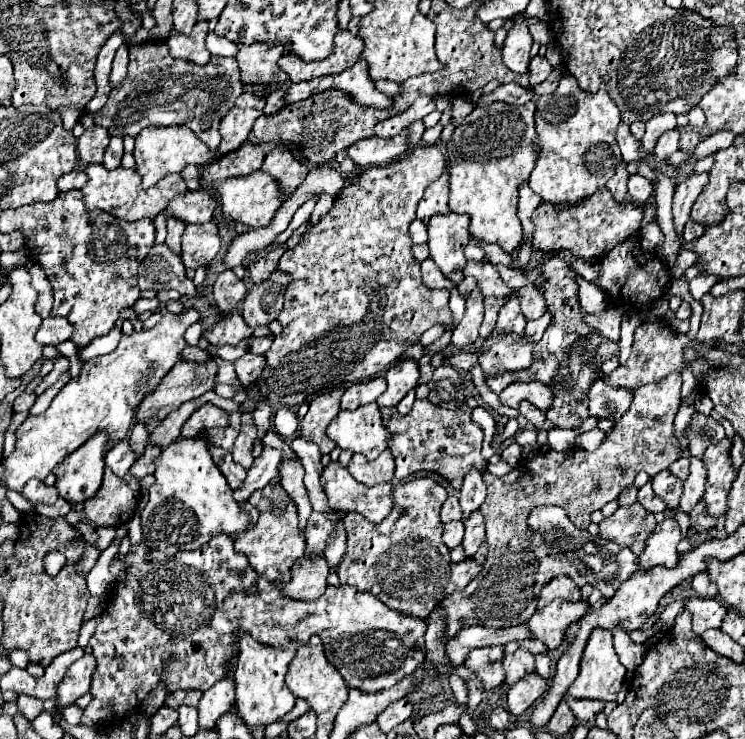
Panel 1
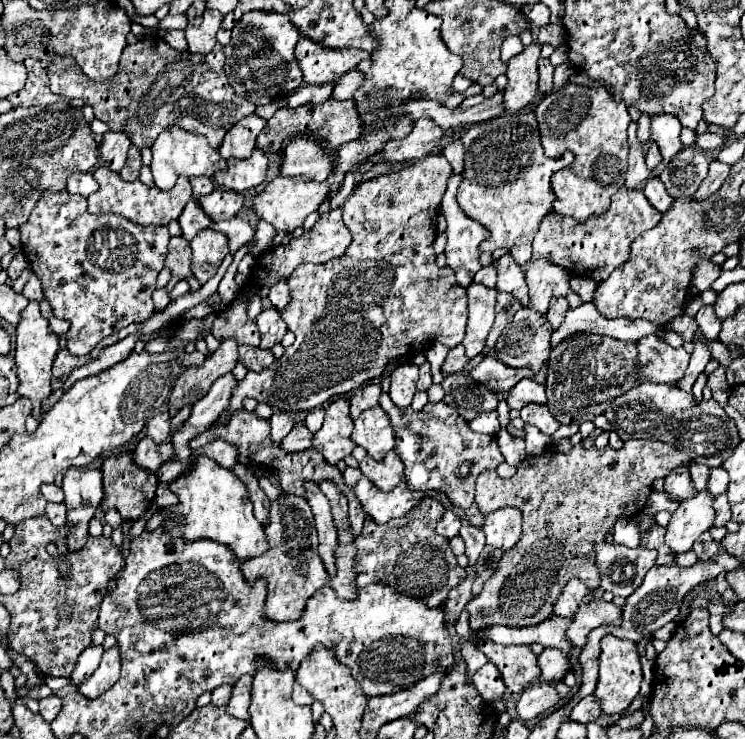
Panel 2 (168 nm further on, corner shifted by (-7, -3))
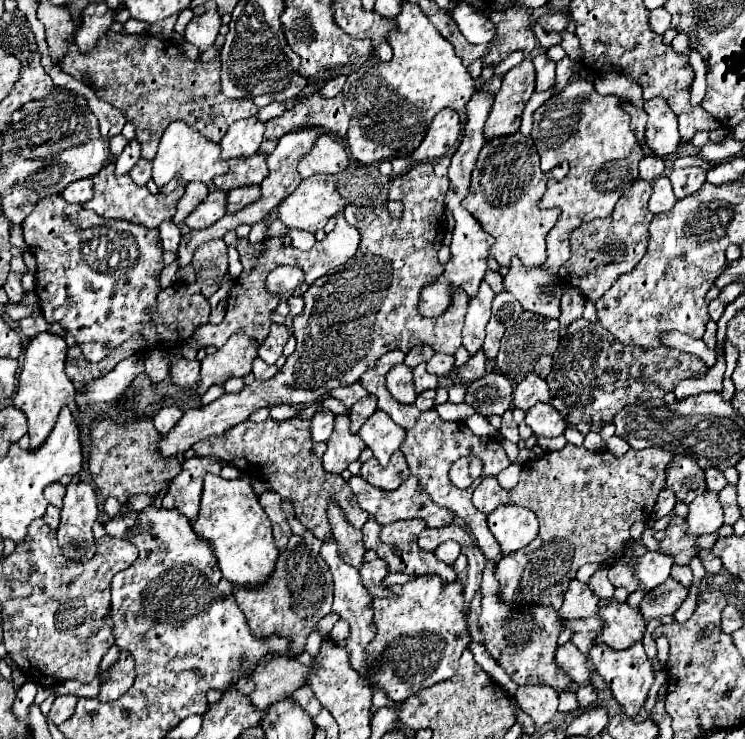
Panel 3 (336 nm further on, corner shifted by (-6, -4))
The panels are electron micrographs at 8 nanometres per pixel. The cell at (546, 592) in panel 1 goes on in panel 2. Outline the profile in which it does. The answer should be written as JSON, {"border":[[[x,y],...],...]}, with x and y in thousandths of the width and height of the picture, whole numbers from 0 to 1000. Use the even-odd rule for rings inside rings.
{"border":[[[765,783],[749,808],[744,819],[744,829],[752,835],[768,835],[781,816],[789,816],[795,811],[795,797],[789,797],[779,783]]]}

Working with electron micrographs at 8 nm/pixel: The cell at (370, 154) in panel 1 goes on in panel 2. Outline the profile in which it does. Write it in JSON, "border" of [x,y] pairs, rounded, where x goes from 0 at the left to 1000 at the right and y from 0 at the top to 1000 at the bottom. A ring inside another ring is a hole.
{"border":[[[566,158],[558,164],[558,169],[548,185],[542,185],[540,191],[518,194],[518,202],[510,210],[518,212],[518,218],[523,218],[523,221],[561,218],[561,215],[569,215],[572,210],[583,207],[591,199],[596,183],[599,183],[599,177],[593,172],[588,172],[574,158]]]}

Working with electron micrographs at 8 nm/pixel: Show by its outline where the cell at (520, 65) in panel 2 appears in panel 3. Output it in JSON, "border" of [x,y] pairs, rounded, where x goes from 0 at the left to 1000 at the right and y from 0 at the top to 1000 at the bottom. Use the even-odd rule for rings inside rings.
{"border":[[[707,78],[675,103],[672,122],[664,127],[651,168],[651,187],[659,189],[664,184],[694,179],[699,168],[699,152],[715,124],[718,124],[718,92],[715,84]]]}

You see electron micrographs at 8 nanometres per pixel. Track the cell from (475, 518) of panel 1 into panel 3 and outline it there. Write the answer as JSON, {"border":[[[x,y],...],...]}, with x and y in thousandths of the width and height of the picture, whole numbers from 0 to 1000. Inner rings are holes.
{"border":[[[670,685],[654,698],[656,717],[667,728],[672,739],[672,750],[686,750],[707,736],[713,736],[721,725],[721,698],[699,685]]]}

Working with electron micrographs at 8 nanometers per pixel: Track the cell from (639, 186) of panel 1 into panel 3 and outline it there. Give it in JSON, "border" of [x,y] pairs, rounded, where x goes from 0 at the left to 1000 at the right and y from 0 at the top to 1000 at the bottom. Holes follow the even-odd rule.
{"border":[[[887,238],[887,241],[882,241],[874,252],[877,252],[877,260],[874,260],[874,268],[871,268],[871,284],[874,284],[877,290],[898,287],[898,284],[906,279],[906,273],[909,273],[909,268],[903,265],[898,241]]]}

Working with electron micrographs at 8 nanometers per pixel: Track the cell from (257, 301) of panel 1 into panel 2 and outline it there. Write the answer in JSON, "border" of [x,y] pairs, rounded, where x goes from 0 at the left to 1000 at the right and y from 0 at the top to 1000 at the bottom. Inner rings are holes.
{"border":[[[370,418],[352,421],[344,429],[344,437],[346,437],[346,445],[352,451],[352,464],[349,464],[352,472],[365,472],[370,464],[379,461],[381,451],[387,448],[381,432],[376,429],[376,421],[370,421]]]}

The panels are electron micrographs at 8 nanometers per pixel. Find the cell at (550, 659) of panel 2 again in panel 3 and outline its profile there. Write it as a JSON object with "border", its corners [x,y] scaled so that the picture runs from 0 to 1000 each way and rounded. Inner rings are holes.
{"border":[[[766,869],[756,871],[745,882],[745,896],[772,926],[783,926],[791,920],[791,901],[788,901],[788,888],[783,888]]]}

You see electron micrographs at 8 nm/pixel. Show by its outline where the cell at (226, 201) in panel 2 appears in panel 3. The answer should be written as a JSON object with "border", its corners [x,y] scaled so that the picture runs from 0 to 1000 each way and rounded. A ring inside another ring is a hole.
{"border":[[[348,252],[315,254],[305,260],[305,287],[318,287],[348,268]]]}

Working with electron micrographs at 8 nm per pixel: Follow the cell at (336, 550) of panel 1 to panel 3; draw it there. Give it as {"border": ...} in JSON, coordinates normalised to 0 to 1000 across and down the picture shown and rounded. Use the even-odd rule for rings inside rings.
{"border":[[[358,566],[350,574],[329,568],[321,576],[305,582],[299,590],[281,590],[278,595],[267,595],[267,601],[259,601],[259,609],[264,617],[299,620],[310,631],[321,633],[323,641],[340,650],[348,647],[353,652],[361,652],[366,666],[372,666],[377,674],[393,677],[396,698],[428,731],[444,725],[444,712],[439,706],[439,693],[436,693],[439,679],[444,677],[450,677],[460,687],[468,709],[474,709],[477,714],[487,714],[487,709],[495,701],[495,696],[482,687],[468,655],[455,641],[442,641],[434,636],[431,617],[436,612],[436,601],[434,598],[426,601],[417,595],[415,568],[391,566],[372,571],[366,566]]]}

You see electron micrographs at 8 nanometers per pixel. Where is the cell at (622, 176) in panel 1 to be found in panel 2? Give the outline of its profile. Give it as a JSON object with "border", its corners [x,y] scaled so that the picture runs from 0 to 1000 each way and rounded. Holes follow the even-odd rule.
{"border":[[[846,166],[843,172],[843,194],[846,194],[846,207],[843,207],[843,234],[840,234],[840,253],[856,256],[862,248],[872,240],[872,231],[864,226],[864,196],[854,185],[856,169]]]}

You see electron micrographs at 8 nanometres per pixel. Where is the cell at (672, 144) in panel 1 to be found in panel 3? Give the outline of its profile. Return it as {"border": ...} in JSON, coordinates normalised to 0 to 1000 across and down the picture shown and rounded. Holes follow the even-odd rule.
{"border":[[[887,133],[868,135],[866,149],[871,154],[866,173],[868,198],[887,214],[901,211],[914,192],[914,184],[909,179],[909,157]]]}

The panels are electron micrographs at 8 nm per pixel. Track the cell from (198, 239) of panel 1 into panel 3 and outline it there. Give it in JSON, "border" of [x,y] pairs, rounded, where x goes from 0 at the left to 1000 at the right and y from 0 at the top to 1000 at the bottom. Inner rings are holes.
{"border":[[[283,325],[270,330],[259,344],[259,363],[270,398],[281,403],[297,384],[305,368],[305,330],[299,325]]]}

